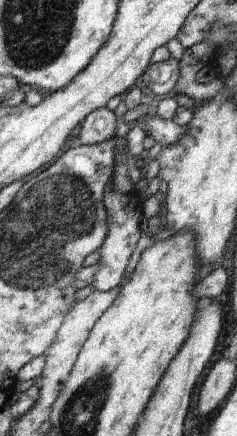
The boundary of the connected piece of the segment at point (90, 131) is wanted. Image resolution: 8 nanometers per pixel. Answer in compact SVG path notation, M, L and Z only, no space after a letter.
M105 106L90 113L82 124L80 139L84 145L97 145L115 138L117 120L114 112Z

